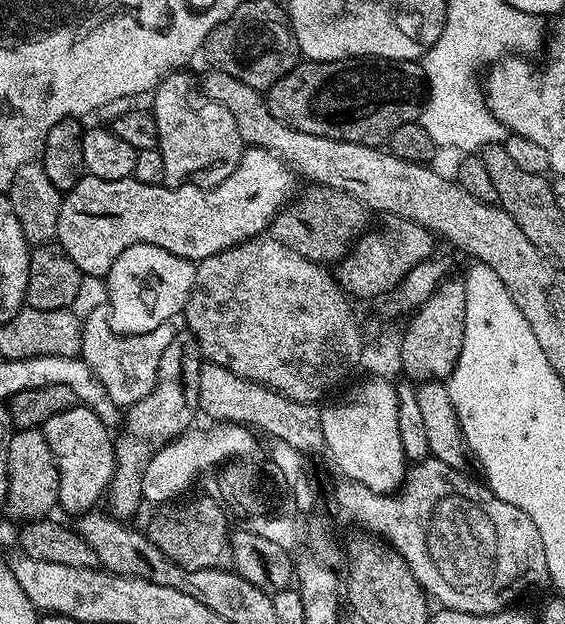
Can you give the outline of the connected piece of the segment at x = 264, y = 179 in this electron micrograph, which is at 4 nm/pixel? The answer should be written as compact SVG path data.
M251 146L245 147L240 155L234 174L213 188L196 188L192 184L170 188L164 184L143 184L131 178L107 180L85 174L71 190L63 193L55 243L84 276L107 277L118 254L135 244L162 246L170 250L170 254L178 254L178 258L199 262L267 233L272 219L293 199L295 179L292 169L280 157L265 148Z

